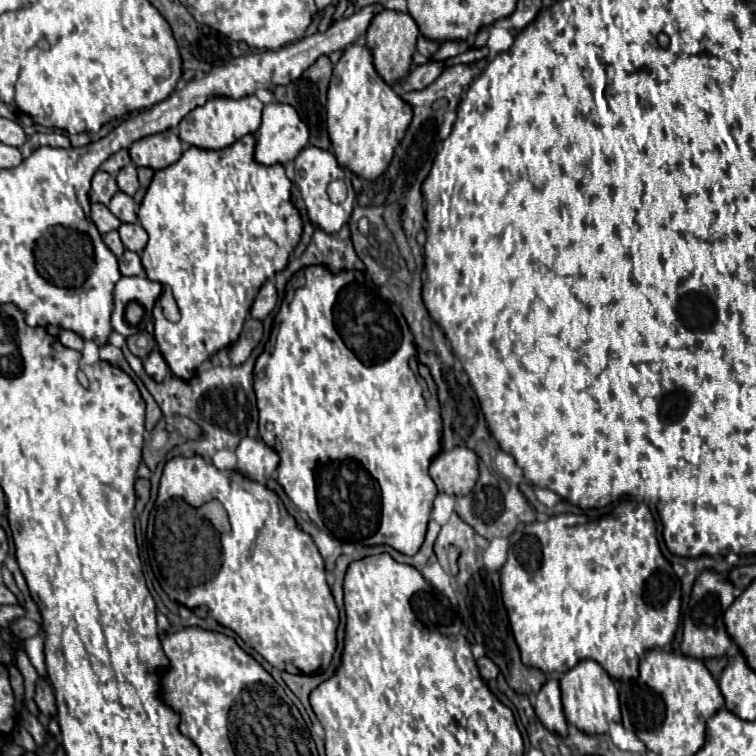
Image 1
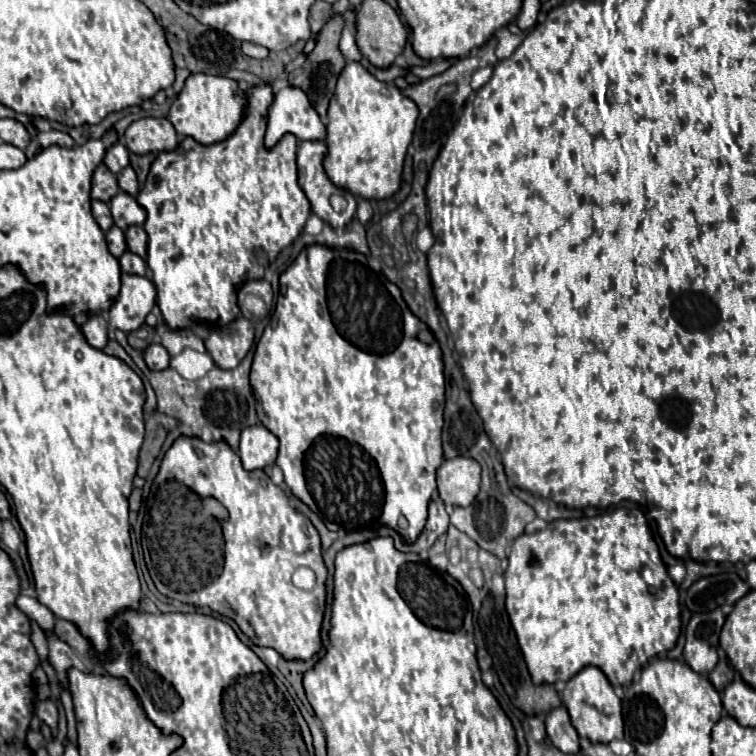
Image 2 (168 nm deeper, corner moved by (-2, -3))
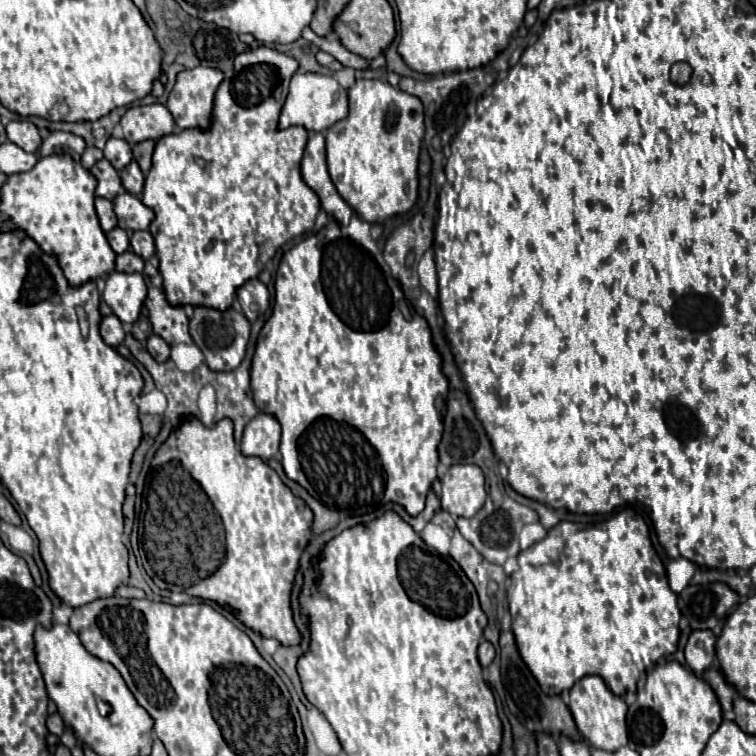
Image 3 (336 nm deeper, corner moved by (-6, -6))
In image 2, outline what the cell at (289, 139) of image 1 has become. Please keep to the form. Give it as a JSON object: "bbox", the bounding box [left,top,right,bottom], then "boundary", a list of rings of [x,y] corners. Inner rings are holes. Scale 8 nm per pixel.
{"bbox":[265,88,325,150],"boundary":[[[283,88],[275,94],[269,106],[265,148],[271,150],[285,134],[293,134],[301,142],[325,140],[325,126],[299,88]]]}

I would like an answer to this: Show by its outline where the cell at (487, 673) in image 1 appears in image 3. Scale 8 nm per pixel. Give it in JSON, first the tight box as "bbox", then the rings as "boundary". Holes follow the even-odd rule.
{"bbox":[479,639,495,667],"boundary":[[[483,639],[479,643],[479,663],[483,667],[489,667],[489,663],[493,661],[493,657],[495,657],[495,647],[487,639]]]}

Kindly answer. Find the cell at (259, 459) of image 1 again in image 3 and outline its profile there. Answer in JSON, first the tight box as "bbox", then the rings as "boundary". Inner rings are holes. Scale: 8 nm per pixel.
{"bbox":[241,413,281,461],"boundary":[[[257,413],[243,431],[241,451],[243,455],[255,455],[263,461],[277,457],[279,453],[281,427],[279,421],[269,413]]]}

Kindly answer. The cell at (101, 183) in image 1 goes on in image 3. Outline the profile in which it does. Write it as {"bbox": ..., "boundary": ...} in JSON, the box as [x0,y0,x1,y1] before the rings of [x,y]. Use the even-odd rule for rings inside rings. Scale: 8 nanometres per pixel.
{"bbox":[91,159,123,201],"boundary":[[[107,159],[97,161],[97,163],[91,167],[91,173],[93,173],[95,179],[97,179],[97,189],[95,189],[95,195],[97,195],[97,197],[103,197],[103,199],[113,201],[113,199],[121,193],[123,185],[121,185],[119,173],[115,171],[115,167],[113,167]]]}

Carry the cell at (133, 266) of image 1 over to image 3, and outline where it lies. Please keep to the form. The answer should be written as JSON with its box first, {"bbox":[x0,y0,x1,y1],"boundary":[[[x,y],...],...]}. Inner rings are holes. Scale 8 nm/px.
{"bbox":[115,251,143,273],"boundary":[[[125,251],[115,257],[115,269],[123,273],[141,273],[143,271],[143,259],[135,255],[133,251]]]}

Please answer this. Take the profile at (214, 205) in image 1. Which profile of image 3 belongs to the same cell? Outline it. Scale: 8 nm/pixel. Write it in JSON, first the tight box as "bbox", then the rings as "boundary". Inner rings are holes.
{"bbox":[143,45,353,311],"boundary":[[[259,45],[257,49],[239,53],[233,67],[233,79],[223,79],[215,91],[209,127],[183,129],[161,137],[155,145],[153,165],[145,179],[143,203],[155,211],[149,231],[161,261],[159,271],[165,277],[163,289],[173,305],[189,303],[225,311],[233,303],[237,287],[257,277],[283,243],[313,229],[321,207],[343,227],[353,215],[353,209],[337,193],[329,177],[323,133],[313,133],[307,141],[309,133],[305,127],[279,129],[279,113],[299,63],[273,47]]]}

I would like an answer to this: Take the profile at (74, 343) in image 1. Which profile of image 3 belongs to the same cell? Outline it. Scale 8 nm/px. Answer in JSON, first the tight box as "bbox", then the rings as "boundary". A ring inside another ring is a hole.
{"bbox":[101,315,125,347],"boundary":[[[117,315],[103,317],[103,321],[101,321],[101,337],[103,337],[105,343],[111,345],[111,347],[117,347],[117,345],[123,343],[123,339],[125,339],[125,329],[123,329],[123,323],[119,321]]]}

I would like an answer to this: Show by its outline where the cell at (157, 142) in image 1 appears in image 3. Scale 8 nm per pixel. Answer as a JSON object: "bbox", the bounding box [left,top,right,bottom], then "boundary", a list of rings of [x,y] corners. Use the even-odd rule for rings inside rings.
{"bbox":[121,103,175,145],"boundary":[[[153,103],[153,105],[141,105],[131,107],[121,117],[121,127],[125,141],[129,145],[135,145],[145,139],[161,139],[163,135],[173,133],[175,121],[165,105]]]}

